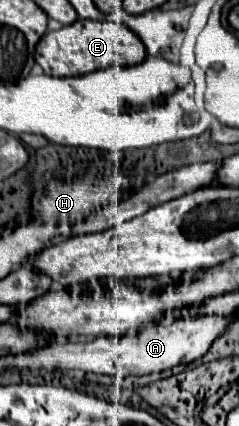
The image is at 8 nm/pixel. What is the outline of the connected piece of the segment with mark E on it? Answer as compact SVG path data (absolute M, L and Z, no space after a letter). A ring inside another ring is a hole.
M77 20L69 26L63 26L57 32L47 32L35 50L35 62L49 76L77 76L89 74L95 70L117 66L135 66L145 60L147 52L139 36L115 22L97 22L97 20Z

